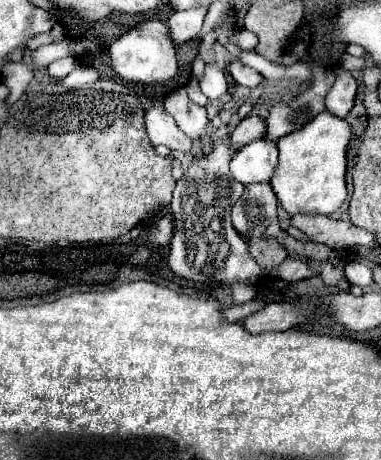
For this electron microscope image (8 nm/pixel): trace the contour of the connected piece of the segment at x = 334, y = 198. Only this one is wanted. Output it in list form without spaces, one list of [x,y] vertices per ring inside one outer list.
[[[322,112],[306,128],[284,136],[278,142],[280,162],[274,170],[270,186],[288,216],[296,214],[334,214],[346,200],[346,148],[352,128],[346,120]]]

